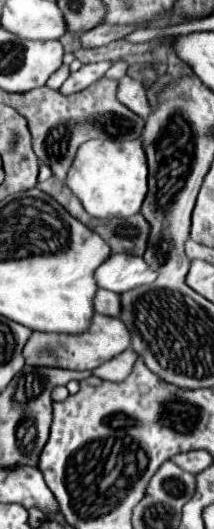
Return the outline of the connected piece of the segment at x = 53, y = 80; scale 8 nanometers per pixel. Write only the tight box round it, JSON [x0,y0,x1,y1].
[46,65,70,89]

